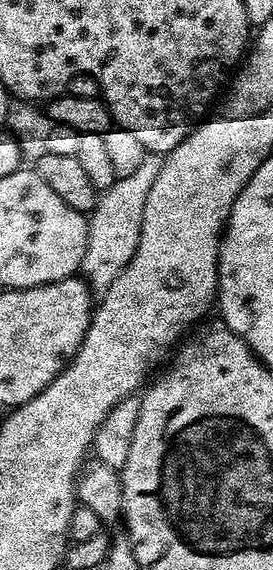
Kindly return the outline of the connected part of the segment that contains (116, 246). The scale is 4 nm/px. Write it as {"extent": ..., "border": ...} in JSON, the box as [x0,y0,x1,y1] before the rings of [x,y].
{"extent":[81,153,163,297],"border":[[[149,153],[145,161],[129,177],[116,178],[115,184],[108,191],[100,194],[95,202],[94,211],[87,221],[87,244],[81,268],[82,278],[96,296],[102,297],[113,281],[129,265],[133,253],[137,253],[137,241],[141,237],[141,221],[145,217],[145,201],[149,198],[149,188],[157,181],[157,173],[163,168],[163,155]]]}

